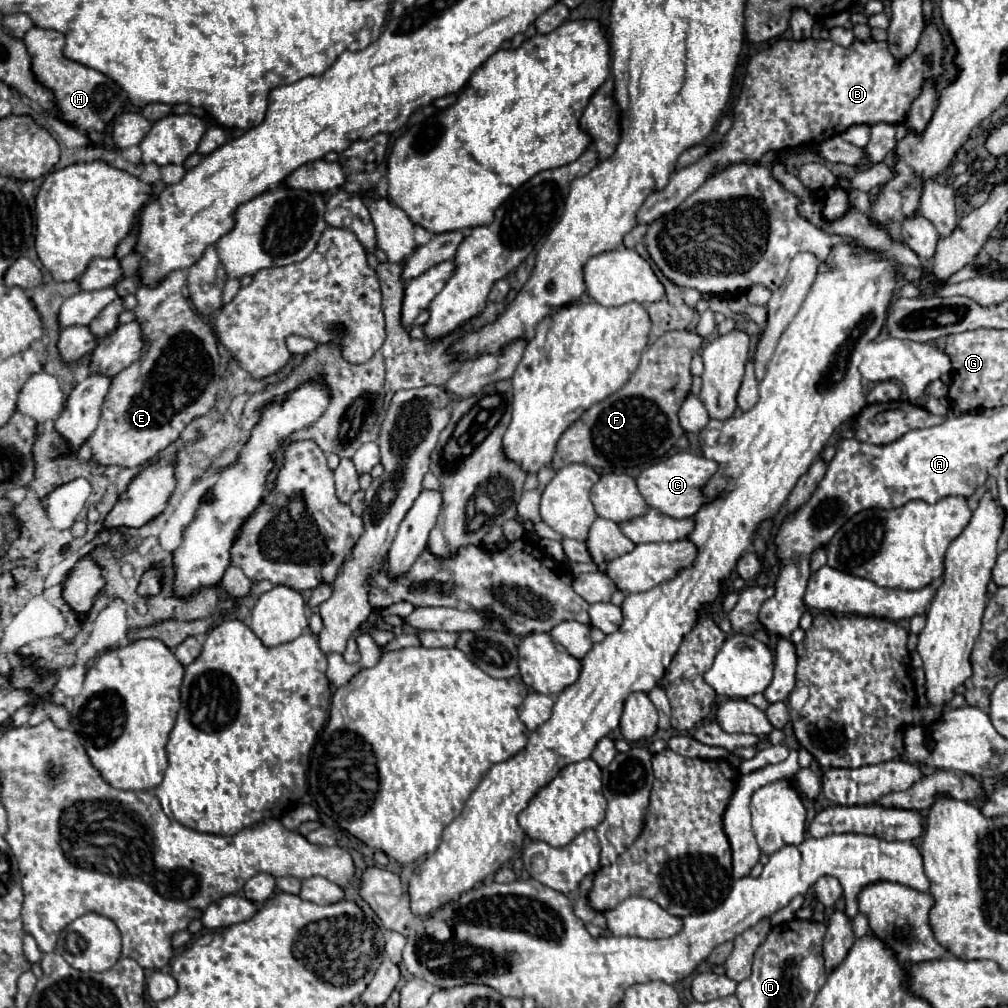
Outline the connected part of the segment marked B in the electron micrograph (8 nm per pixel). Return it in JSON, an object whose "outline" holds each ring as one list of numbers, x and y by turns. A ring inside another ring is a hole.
{"outline":[[931,18,925,24,925,30,921,34,921,40,913,54,903,56,903,60,897,60,889,52,887,42,861,42,855,40,851,46,843,48,839,44,833,44,833,40,777,40,773,46,757,52,751,56,751,66,747,62,747,74,743,80,743,88,739,94,739,100,733,108,733,126,731,130,701,158,697,164,691,164,683,170,677,170,671,174,669,184,663,190,657,190,647,196,643,206,637,210,637,224,651,224,653,220,661,218,663,214,675,210,689,194,693,194,711,174,713,168,735,164,735,162,755,162,767,152,779,152,783,148,797,148,797,146,815,146,821,144,833,136,839,136,849,126,855,124,901,124,909,116,909,104,917,100,917,92,921,92,925,82,937,82,939,76,945,74,943,66,945,56,945,42,943,36]]}

